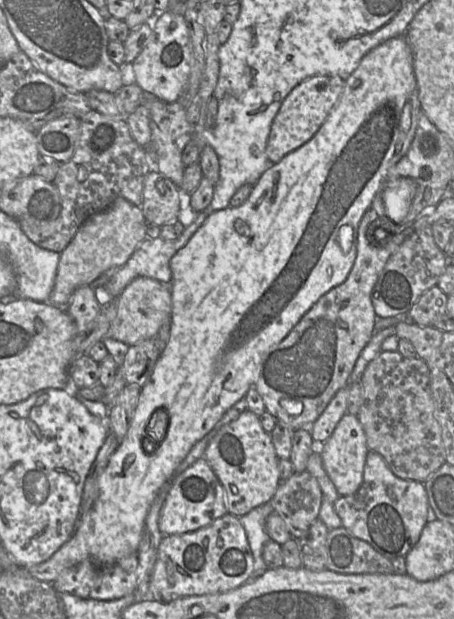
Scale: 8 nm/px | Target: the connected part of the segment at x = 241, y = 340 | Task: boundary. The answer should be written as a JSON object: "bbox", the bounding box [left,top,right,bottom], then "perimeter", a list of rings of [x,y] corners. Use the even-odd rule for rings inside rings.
{"bbox":[27,36,422,584],"perimeter":[[[404,36],[391,38],[387,41],[381,43],[380,45],[375,47],[374,49],[372,49],[370,52],[368,52],[362,58],[362,60],[361,60],[359,66],[357,67],[357,69],[351,74],[350,77],[345,79],[344,91],[343,91],[341,97],[340,97],[339,101],[337,102],[336,106],[334,107],[334,109],[332,110],[332,112],[330,113],[330,115],[328,116],[326,121],[323,123],[321,128],[318,130],[318,132],[308,142],[306,142],[305,144],[303,144],[298,149],[296,149],[296,150],[290,152],[289,154],[287,154],[286,156],[284,156],[279,162],[277,162],[275,164],[270,164],[270,166],[265,170],[265,172],[261,175],[261,177],[258,179],[258,181],[253,185],[253,188],[251,190],[251,193],[250,193],[248,199],[242,205],[240,205],[238,207],[228,206],[227,208],[217,210],[217,211],[208,211],[208,216],[207,216],[206,220],[204,221],[204,223],[193,234],[193,236],[189,239],[189,241],[186,243],[186,245],[184,245],[182,248],[180,248],[170,260],[170,269],[171,269],[171,272],[172,272],[172,280],[171,280],[172,312],[171,312],[171,317],[170,317],[171,318],[171,327],[170,327],[169,340],[168,340],[164,350],[161,352],[161,354],[160,354],[160,356],[159,356],[159,358],[158,358],[158,360],[155,364],[155,367],[153,369],[153,372],[151,374],[151,377],[150,377],[149,381],[142,387],[142,389],[140,391],[140,395],[139,395],[139,398],[138,398],[138,403],[137,403],[137,406],[136,406],[136,409],[135,409],[135,412],[134,412],[134,416],[133,416],[132,422],[129,426],[129,429],[128,429],[125,437],[120,441],[119,446],[117,447],[116,451],[111,456],[107,467],[105,468],[105,470],[103,471],[103,473],[101,474],[101,476],[99,478],[99,481],[98,481],[98,496],[97,496],[93,506],[91,507],[91,509],[79,518],[76,529],[75,529],[73,535],[70,537],[70,539],[56,553],[54,553],[54,555],[50,559],[48,559],[47,561],[45,561],[43,563],[40,563],[40,564],[37,564],[37,565],[32,565],[27,569],[28,572],[34,578],[36,578],[40,581],[48,582],[48,583],[52,584],[63,570],[65,570],[67,568],[70,568],[70,567],[78,564],[79,562],[81,562],[85,559],[92,559],[94,562],[96,562],[97,564],[100,564],[100,565],[110,565],[110,564],[116,563],[117,561],[119,561],[120,559],[122,559],[122,558],[124,558],[128,555],[137,554],[139,545],[140,545],[141,540],[142,540],[143,535],[144,535],[146,518],[147,518],[147,515],[149,513],[150,507],[154,503],[156,497],[161,492],[161,490],[164,487],[166,487],[171,482],[171,480],[175,477],[175,471],[176,471],[177,467],[181,464],[181,462],[187,456],[187,454],[192,449],[192,447],[198,441],[203,439],[216,426],[216,424],[219,422],[219,420],[223,417],[223,415],[226,413],[226,411],[228,409],[230,409],[240,399],[245,398],[247,392],[252,387],[254,387],[255,382],[256,382],[256,380],[259,376],[263,360],[264,360],[265,356],[267,355],[267,353],[273,347],[277,346],[288,335],[288,333],[291,331],[291,329],[299,322],[299,320],[302,318],[302,316],[319,300],[319,298],[321,296],[323,296],[325,293],[327,293],[332,288],[334,288],[334,287],[338,286],[339,284],[341,284],[342,282],[344,282],[345,279],[347,278],[348,274],[350,273],[350,270],[352,269],[355,258],[356,258],[356,246],[357,246],[357,235],[358,235],[359,223],[360,223],[362,217],[364,216],[365,212],[371,206],[371,203],[372,203],[375,195],[379,192],[379,190],[381,190],[384,187],[384,185],[386,183],[386,180],[387,180],[387,175],[388,175],[390,169],[408,151],[408,149],[409,149],[409,147],[412,143],[412,140],[414,138],[414,134],[415,134],[415,131],[416,131],[418,119],[419,119],[421,114],[422,114],[422,110],[421,110],[421,104],[420,104],[419,96],[418,96],[418,88],[417,88],[417,82],[416,82],[415,73],[414,73],[412,53],[411,53],[410,47],[407,44]],[[159,409],[165,410],[165,412],[168,416],[168,423],[167,423],[166,433],[164,434],[162,440],[159,443],[155,443],[155,441],[148,436],[147,427],[150,428],[150,426],[151,426],[150,425],[150,420],[151,420],[150,418]]]}

